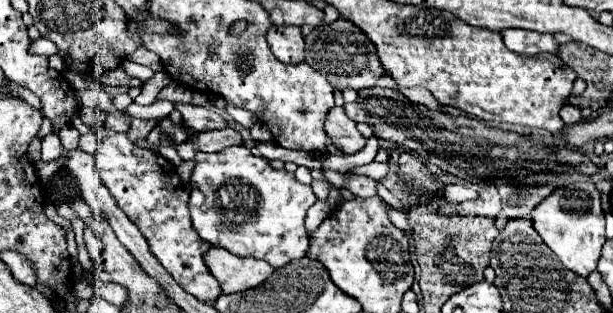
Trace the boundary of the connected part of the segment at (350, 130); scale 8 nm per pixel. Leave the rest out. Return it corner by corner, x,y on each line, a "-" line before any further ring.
331,108
331,112
327,112
325,130
333,146
345,154
353,154
365,146
365,138
357,130
357,124
345,114
343,108

